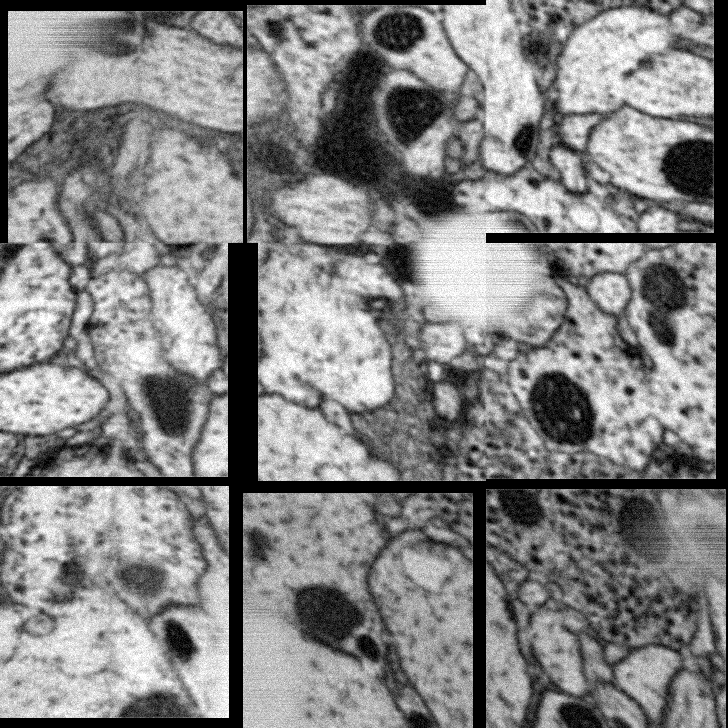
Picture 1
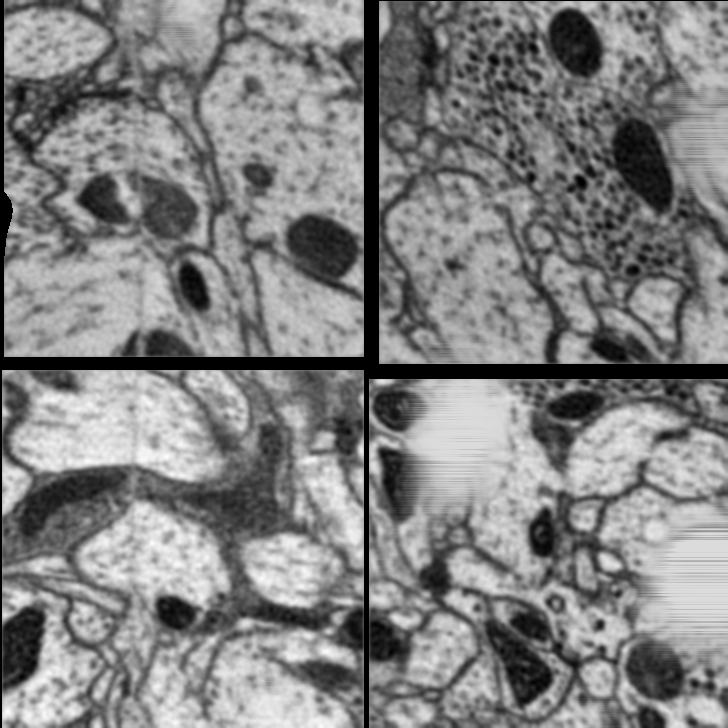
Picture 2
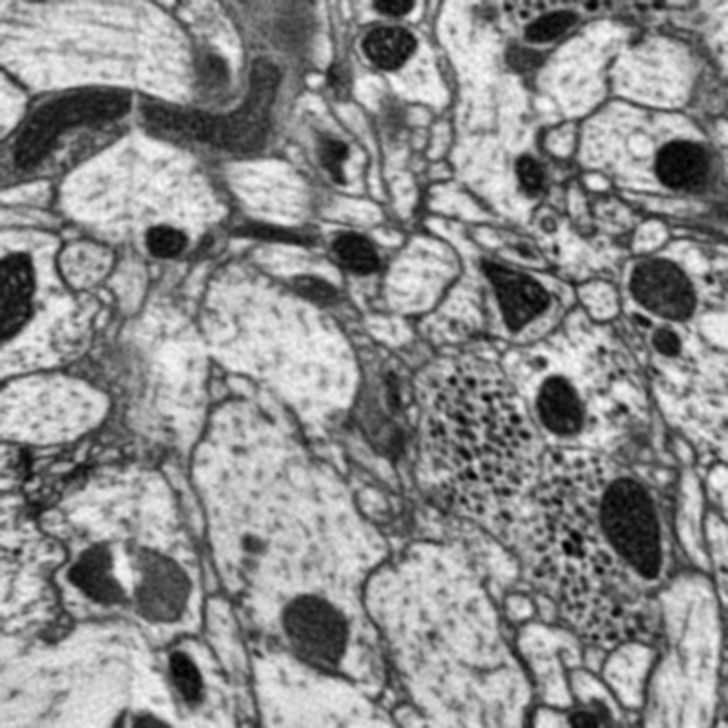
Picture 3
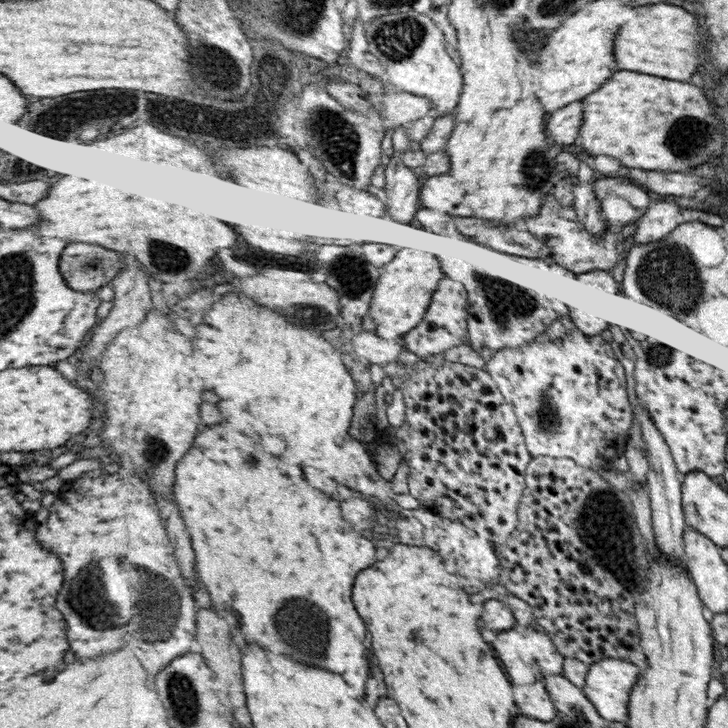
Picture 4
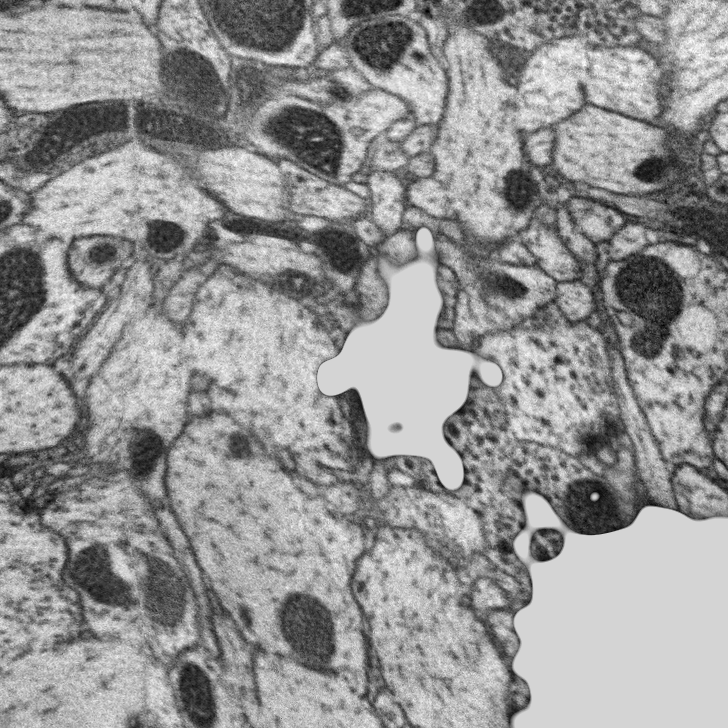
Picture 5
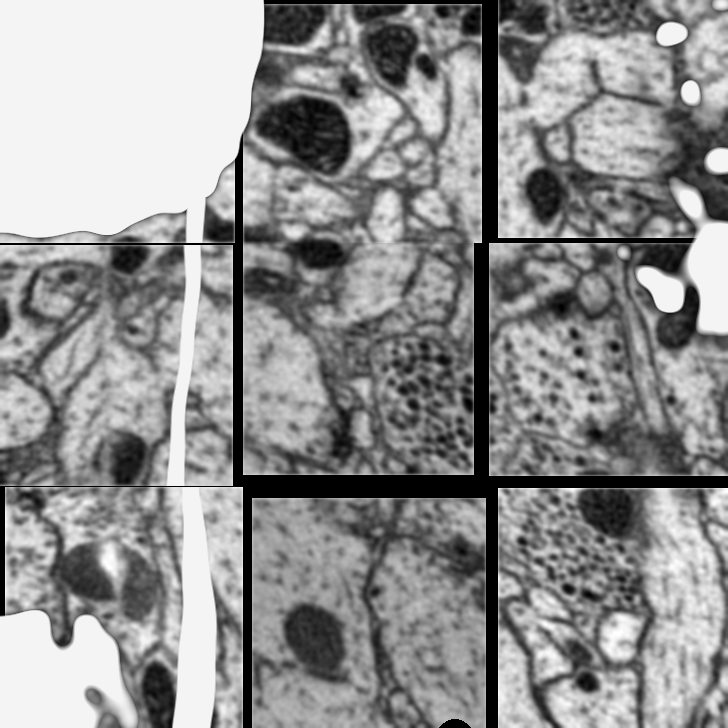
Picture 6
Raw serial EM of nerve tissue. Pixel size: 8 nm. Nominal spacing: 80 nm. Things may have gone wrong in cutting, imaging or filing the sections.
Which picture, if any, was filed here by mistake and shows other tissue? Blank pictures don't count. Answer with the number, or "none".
none

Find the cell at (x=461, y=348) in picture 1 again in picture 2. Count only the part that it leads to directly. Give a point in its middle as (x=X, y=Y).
(x=412, y=714)

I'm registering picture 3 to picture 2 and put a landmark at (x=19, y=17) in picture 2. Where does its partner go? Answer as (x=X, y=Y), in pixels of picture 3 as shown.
(x=26, y=384)

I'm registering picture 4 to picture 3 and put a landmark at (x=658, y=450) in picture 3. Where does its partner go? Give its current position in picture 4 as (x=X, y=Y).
(x=640, y=460)

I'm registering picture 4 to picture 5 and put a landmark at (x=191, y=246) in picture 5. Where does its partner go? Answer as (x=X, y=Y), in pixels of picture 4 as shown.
(x=189, y=271)

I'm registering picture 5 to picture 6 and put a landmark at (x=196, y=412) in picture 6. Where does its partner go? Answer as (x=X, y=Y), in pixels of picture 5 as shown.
(x=198, y=402)

